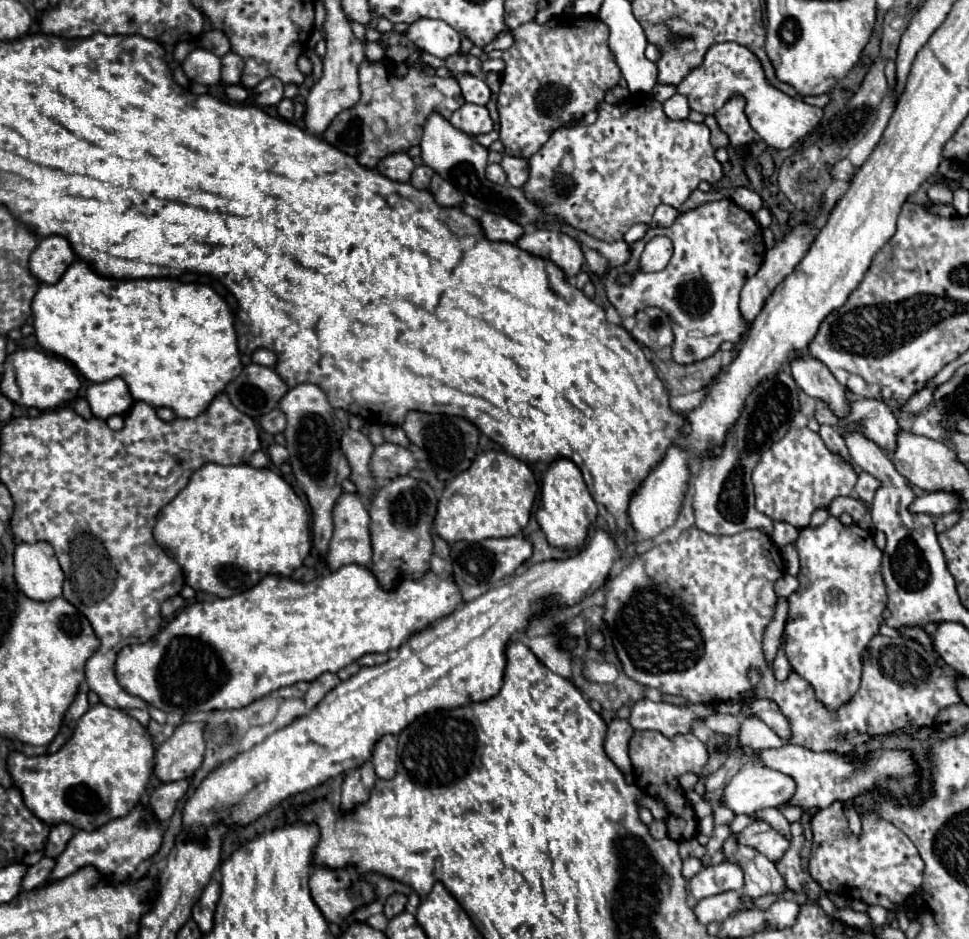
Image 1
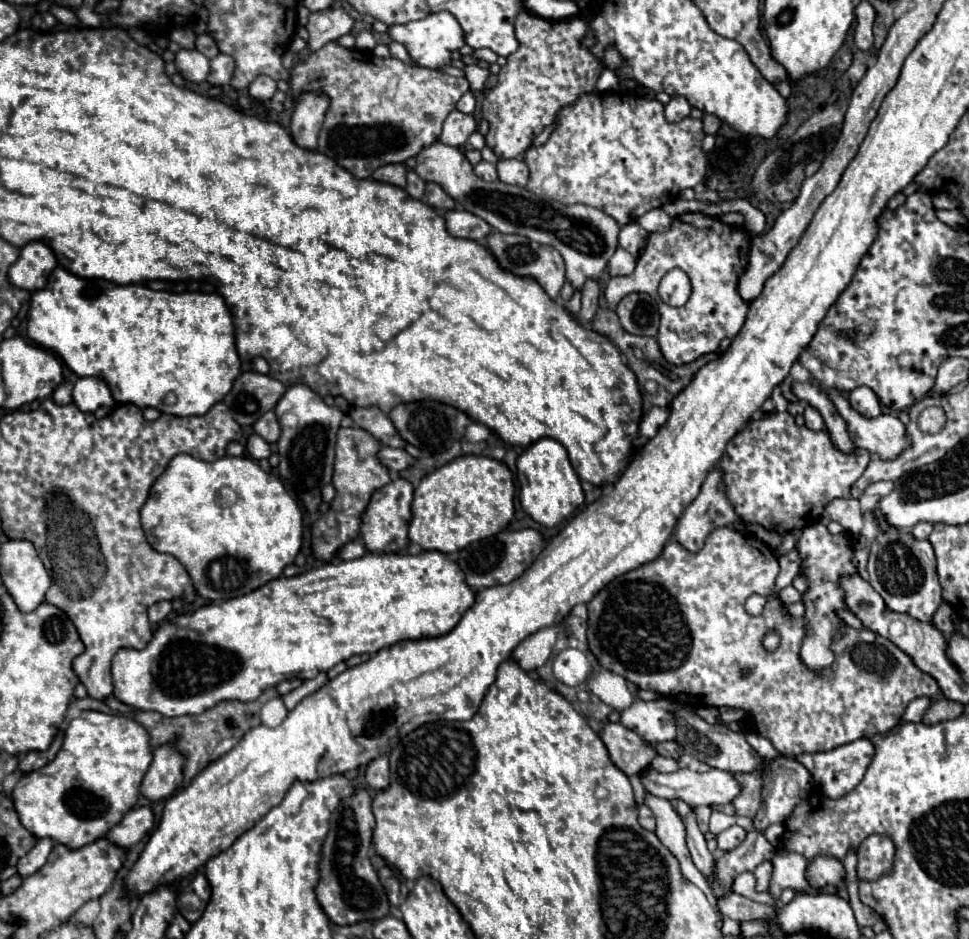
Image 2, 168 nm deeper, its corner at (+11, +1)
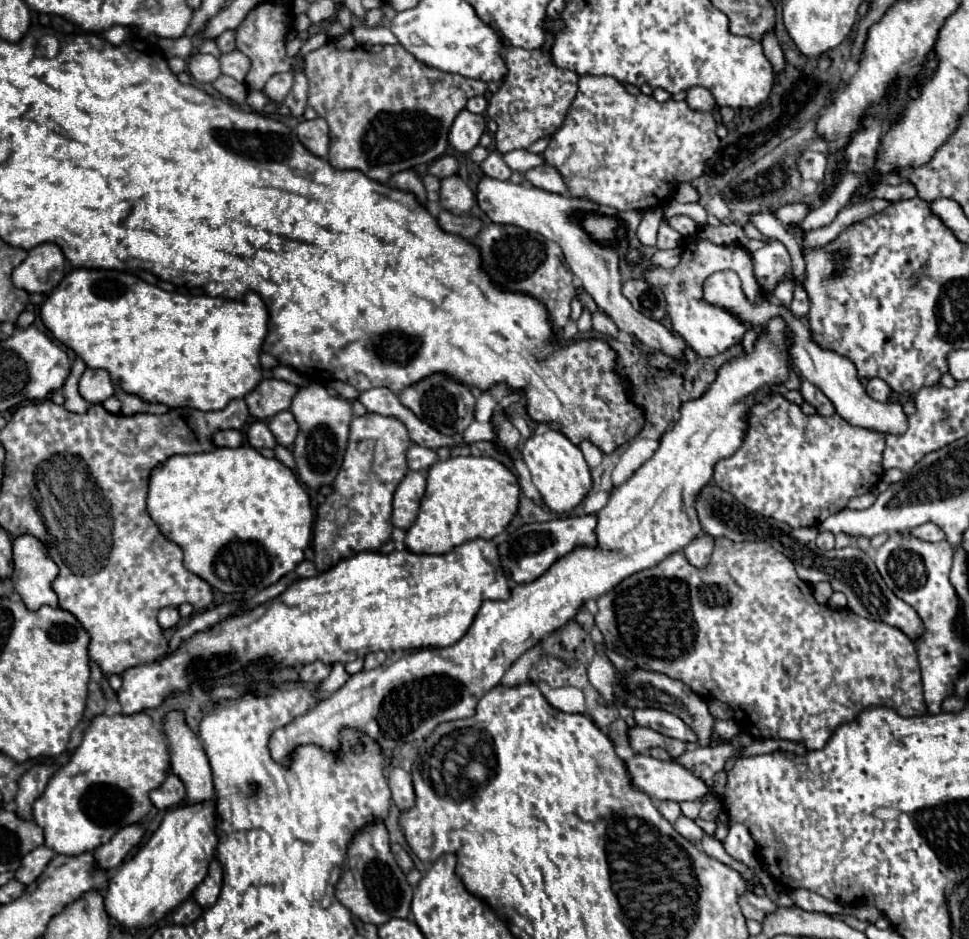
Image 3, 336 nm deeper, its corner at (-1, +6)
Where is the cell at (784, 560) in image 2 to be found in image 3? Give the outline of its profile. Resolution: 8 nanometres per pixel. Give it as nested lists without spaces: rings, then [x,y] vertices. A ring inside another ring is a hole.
[[[707,485],[699,493],[695,507],[697,507],[699,521],[701,521],[701,527],[705,529],[705,533],[709,533],[713,537],[727,537],[733,541],[765,541],[765,543],[773,545],[779,553],[783,553],[787,559],[793,561],[795,571],[803,581],[807,581],[811,585],[815,585],[819,581],[829,581],[835,591],[845,593],[849,599],[847,607],[851,607],[851,611],[857,613],[859,617],[865,617],[871,621],[883,621],[891,627],[897,627],[911,641],[917,641],[923,635],[923,623],[919,621],[919,615],[915,613],[915,609],[911,609],[911,605],[907,605],[905,601],[895,597],[895,593],[891,593],[891,589],[881,579],[869,553],[861,551],[857,545],[849,545],[845,549],[823,551],[815,545],[813,527],[793,529],[787,523],[779,523],[771,517],[763,517],[755,511],[749,511],[743,503],[735,501],[735,497],[731,497],[731,493],[719,489],[715,485]]]

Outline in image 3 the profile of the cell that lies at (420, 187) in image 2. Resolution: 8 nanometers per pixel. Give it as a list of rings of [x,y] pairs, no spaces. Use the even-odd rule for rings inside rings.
[[[425,175],[423,185],[427,189],[427,201],[437,201],[439,199],[439,179],[435,175]]]

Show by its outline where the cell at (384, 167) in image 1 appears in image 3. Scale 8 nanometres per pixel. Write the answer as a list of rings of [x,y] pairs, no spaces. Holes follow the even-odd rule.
[[[405,169],[403,173],[395,173],[395,175],[391,177],[389,185],[395,187],[395,189],[401,189],[401,191],[411,191],[411,193],[415,193],[421,203],[427,201],[427,199],[425,199],[425,187],[423,187],[419,175],[415,173],[415,169]]]

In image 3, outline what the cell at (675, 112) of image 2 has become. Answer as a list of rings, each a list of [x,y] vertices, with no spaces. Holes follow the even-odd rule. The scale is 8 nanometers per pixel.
[[[691,87],[687,91],[687,105],[689,109],[697,109],[697,111],[711,111],[715,101],[705,87]]]

